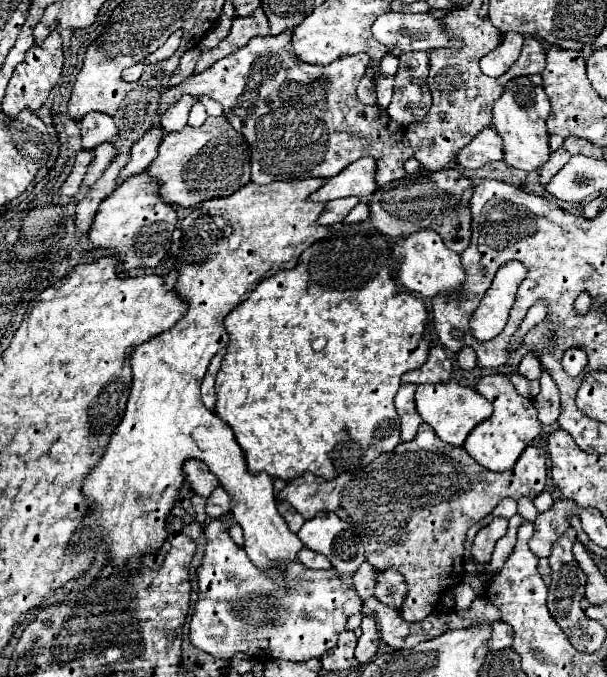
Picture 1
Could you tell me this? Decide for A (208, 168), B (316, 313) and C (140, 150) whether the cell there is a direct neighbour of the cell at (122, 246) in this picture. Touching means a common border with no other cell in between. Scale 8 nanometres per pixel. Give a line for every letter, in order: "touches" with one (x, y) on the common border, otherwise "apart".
A: touches (159, 188)
B: apart
C: touches (132, 175)

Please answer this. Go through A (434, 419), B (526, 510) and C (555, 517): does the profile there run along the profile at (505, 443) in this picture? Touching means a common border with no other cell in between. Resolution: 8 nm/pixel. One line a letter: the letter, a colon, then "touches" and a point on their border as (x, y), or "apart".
A: touches (486, 418)
B: apart
C: apart

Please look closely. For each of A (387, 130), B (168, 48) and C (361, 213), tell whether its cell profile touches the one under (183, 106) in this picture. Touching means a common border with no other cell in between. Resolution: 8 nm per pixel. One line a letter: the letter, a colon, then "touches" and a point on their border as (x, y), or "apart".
A: touches (174, 103)
B: apart
C: apart

